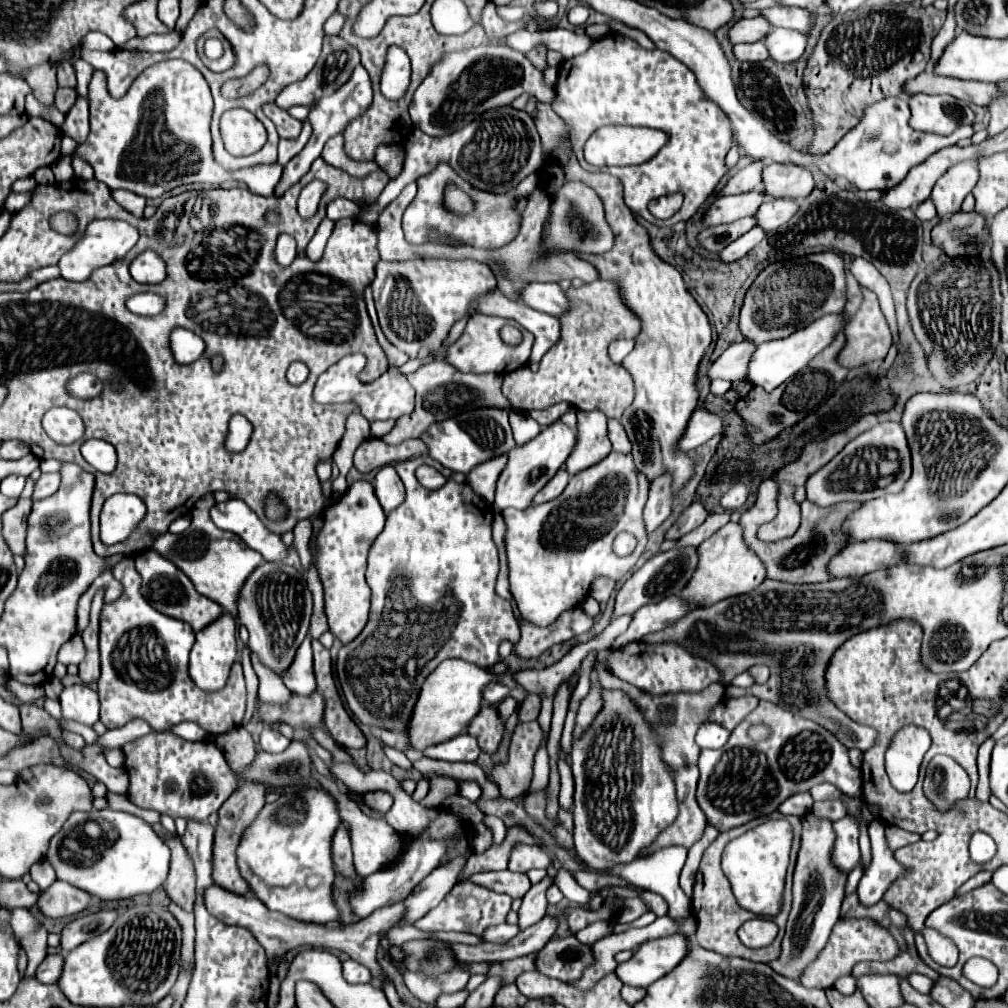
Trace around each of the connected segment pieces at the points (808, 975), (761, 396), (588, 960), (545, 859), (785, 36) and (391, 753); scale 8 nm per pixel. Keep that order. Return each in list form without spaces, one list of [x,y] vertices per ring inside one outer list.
[[[839,919],[833,927],[833,933],[825,945],[825,949],[819,951],[817,959],[801,973],[799,983],[805,987],[819,987],[827,989],[839,979],[841,975],[849,975],[853,965],[859,961],[891,961],[899,955],[899,943],[891,935],[887,927],[877,923],[875,919]]]
[[[785,385],[769,393],[763,391],[761,387],[753,387],[749,395],[737,403],[737,413],[745,419],[747,433],[753,443],[761,445],[765,441],[771,441],[783,429],[795,425],[805,417],[803,411],[801,413],[789,411],[781,403],[783,391],[785,391]]]
[[[575,935],[551,939],[537,955],[537,971],[559,981],[575,981],[595,963],[593,947],[577,941]]]
[[[515,845],[515,851],[509,859],[509,871],[527,873],[531,869],[547,869],[551,867],[553,859],[549,853],[545,853],[541,847],[531,845]]]
[[[773,29],[771,35],[767,35],[767,39],[763,39],[763,43],[767,43],[769,49],[769,57],[773,57],[775,61],[797,61],[805,49],[807,49],[807,35],[793,31],[793,29]]]
[[[385,749],[385,755],[387,755],[397,767],[401,767],[405,770],[412,768],[412,763],[408,760],[406,755],[401,751],[397,751],[397,749]]]

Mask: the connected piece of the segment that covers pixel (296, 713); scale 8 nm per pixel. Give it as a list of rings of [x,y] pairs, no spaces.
[[[315,691],[311,697],[299,697],[293,695],[289,709],[283,711],[279,707],[263,705],[263,721],[285,721],[293,727],[295,739],[301,741],[303,737],[309,737],[307,727],[323,723],[323,697],[319,691]]]

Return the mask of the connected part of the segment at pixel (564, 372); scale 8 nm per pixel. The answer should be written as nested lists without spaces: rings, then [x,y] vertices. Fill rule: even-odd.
[[[599,279],[599,281],[583,285],[579,289],[571,287],[571,289],[567,289],[567,297],[571,299],[571,315],[563,315],[563,319],[559,319],[561,321],[559,343],[555,343],[555,347],[551,347],[543,355],[543,359],[539,363],[539,371],[532,372],[528,366],[523,366],[513,373],[505,375],[503,377],[503,395],[511,401],[515,411],[517,409],[521,409],[521,411],[547,409],[553,403],[567,401],[581,411],[603,409],[603,413],[607,413],[611,419],[619,419],[623,415],[623,411],[633,403],[635,387],[633,387],[633,377],[629,375],[629,371],[621,365],[615,365],[609,359],[607,343],[611,343],[613,339],[619,339],[619,337],[637,337],[641,331],[641,319],[625,305],[615,281]]]

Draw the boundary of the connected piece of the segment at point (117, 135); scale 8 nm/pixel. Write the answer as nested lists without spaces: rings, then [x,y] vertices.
[[[163,61],[145,69],[139,79],[135,79],[133,87],[121,97],[115,99],[107,91],[107,75],[103,71],[95,71],[89,87],[89,103],[91,103],[91,133],[85,145],[77,147],[77,153],[85,157],[95,169],[95,179],[103,181],[111,189],[127,189],[141,197],[155,199],[163,193],[171,191],[177,185],[185,183],[211,183],[223,185],[227,181],[241,181],[257,195],[273,195],[275,185],[281,179],[281,165],[255,165],[247,169],[227,171],[219,167],[213,157],[213,143],[209,133],[211,123],[211,91],[205,77],[185,61]]]

